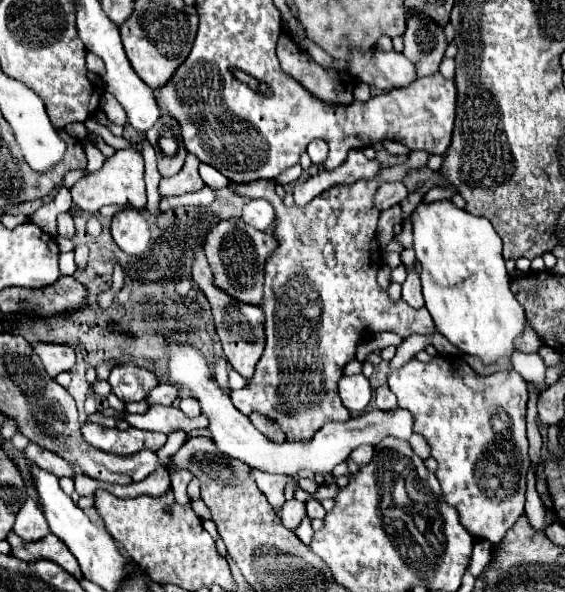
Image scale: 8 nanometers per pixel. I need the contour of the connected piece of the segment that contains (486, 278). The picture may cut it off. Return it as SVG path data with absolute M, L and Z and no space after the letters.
M437 200L431 204L419 202L411 214L411 224L413 250L417 262L421 264L419 278L423 284L425 306L435 322L437 332L441 332L461 352L479 356L485 364L493 364L497 358L511 356L511 352L515 350L513 340L525 328L525 310L509 290L509 274L501 256L501 238L493 230L491 222L457 208L449 200Z

